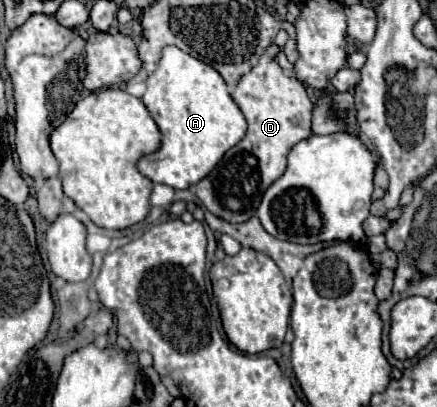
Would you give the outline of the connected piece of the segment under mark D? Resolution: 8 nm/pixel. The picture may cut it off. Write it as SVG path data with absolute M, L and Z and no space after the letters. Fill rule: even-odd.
M273 44L261 56L259 64L231 88L231 96L249 124L247 134L197 184L197 196L203 206L231 224L243 224L255 216L265 190L285 172L287 154L293 144L311 136L313 102L309 100L305 86L281 70L275 60L277 54L279 48Z

